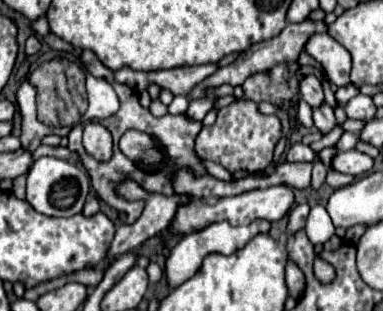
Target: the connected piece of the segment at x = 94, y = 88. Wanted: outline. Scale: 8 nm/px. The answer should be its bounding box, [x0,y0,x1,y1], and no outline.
[81,74,119,122]

